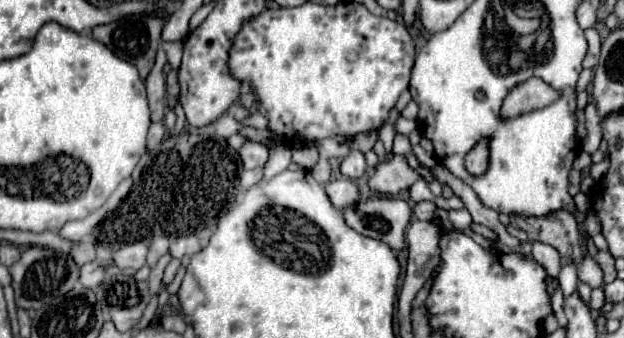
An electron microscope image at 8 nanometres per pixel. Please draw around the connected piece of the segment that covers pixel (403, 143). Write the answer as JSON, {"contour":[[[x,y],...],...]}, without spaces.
{"contour":[[[397,134],[397,136],[395,136],[393,154],[403,154],[403,156],[407,158],[407,162],[409,162],[409,166],[411,166],[411,168],[421,168],[421,166],[423,166],[423,164],[415,158],[415,154],[413,154],[413,150],[411,150],[411,142],[409,142],[409,138],[407,138],[407,136],[401,136],[401,134]]]}

